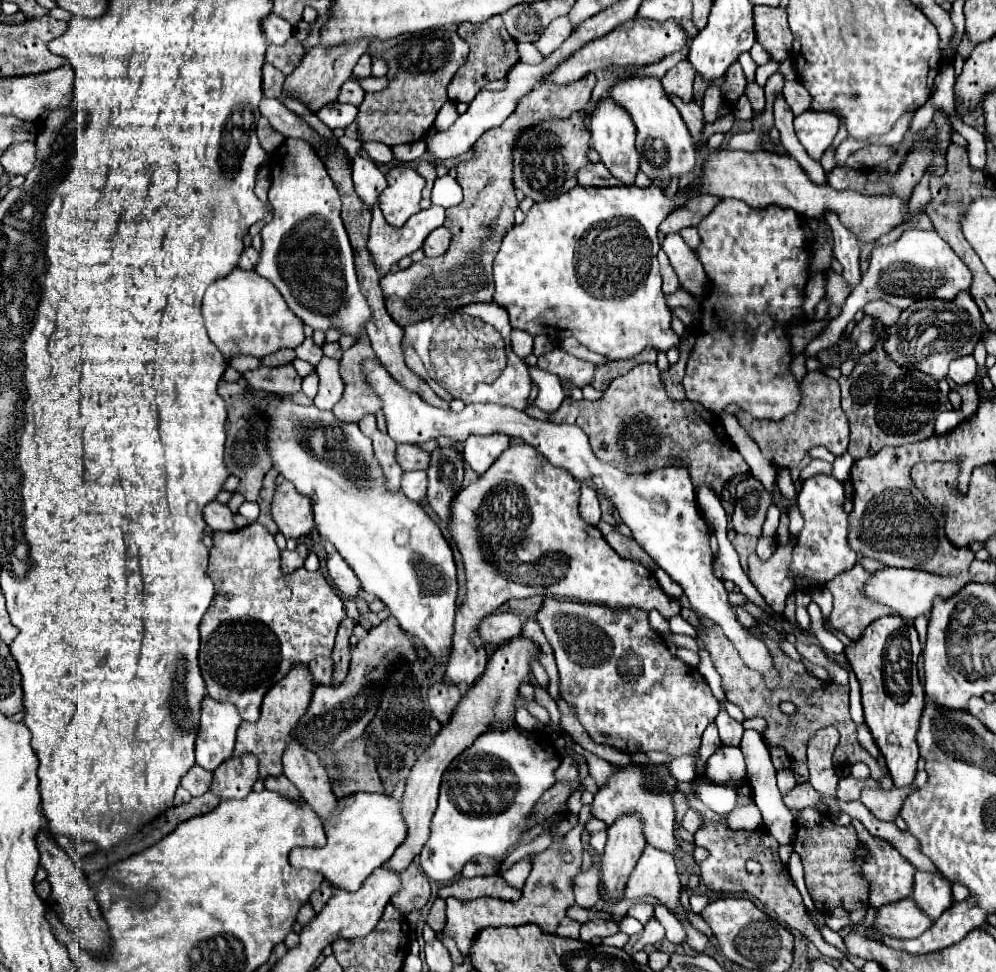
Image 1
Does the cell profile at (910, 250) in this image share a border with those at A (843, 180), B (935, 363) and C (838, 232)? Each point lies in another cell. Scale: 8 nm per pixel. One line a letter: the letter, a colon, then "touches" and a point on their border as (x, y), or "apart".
A: apart
B: touches (961, 292)
C: touches (858, 282)

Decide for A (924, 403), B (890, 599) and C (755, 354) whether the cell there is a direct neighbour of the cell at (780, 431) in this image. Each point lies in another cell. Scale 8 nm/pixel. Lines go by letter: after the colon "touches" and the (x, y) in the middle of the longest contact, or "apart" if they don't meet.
A: touches (844, 413)
B: apart
C: touches (783, 417)

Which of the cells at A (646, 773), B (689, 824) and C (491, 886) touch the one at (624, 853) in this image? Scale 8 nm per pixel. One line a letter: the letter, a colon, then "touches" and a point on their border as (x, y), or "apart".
A: touches (636, 819)
B: apart
C: apart

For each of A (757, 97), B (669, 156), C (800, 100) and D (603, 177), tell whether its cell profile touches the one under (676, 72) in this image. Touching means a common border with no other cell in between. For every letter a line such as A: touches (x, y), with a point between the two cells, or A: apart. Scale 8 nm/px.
A: apart
B: touches (663, 87)
C: apart
D: apart

